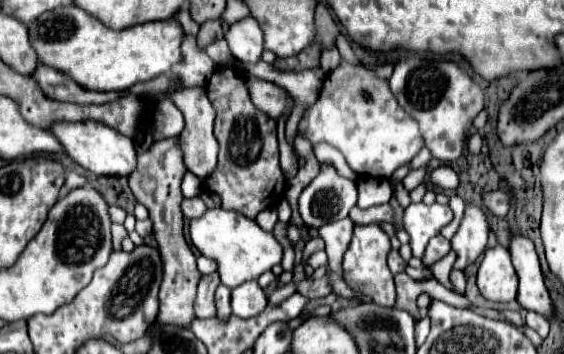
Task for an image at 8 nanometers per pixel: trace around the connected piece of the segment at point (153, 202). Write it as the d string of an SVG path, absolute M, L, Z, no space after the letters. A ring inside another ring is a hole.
M175 138L159 140L151 146L149 152L141 154L137 158L137 168L129 176L129 188L143 206L149 210L149 218L153 222L153 236L159 246L159 254L163 260L163 282L159 290L159 314L157 322L159 326L179 326L189 328L195 320L193 314L193 302L195 302L195 290L201 278L201 272L195 266L195 256L189 250L189 244L183 236L183 212L181 212L181 180L187 172L183 166L183 154L179 154L179 146L175 146Z

